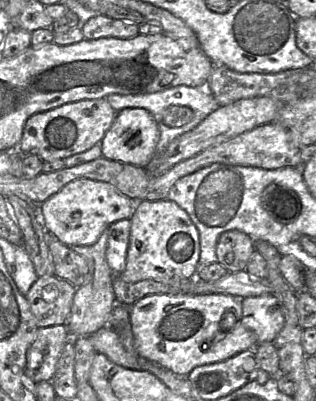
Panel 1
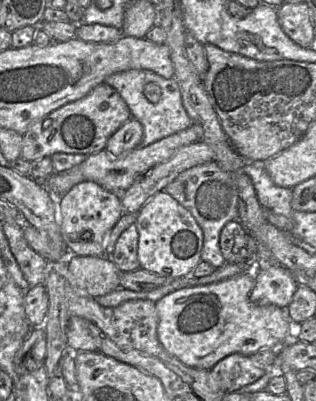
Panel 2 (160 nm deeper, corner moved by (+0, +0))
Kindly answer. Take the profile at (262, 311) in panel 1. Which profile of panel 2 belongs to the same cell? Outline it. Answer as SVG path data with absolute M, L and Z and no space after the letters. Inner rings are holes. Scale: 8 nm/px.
M274 265L266 270L252 271L255 283L249 295L250 301L259 306L273 304L287 308L298 286L289 270Z

